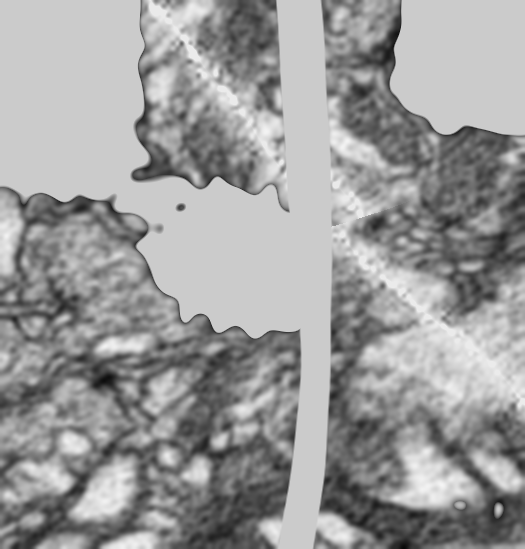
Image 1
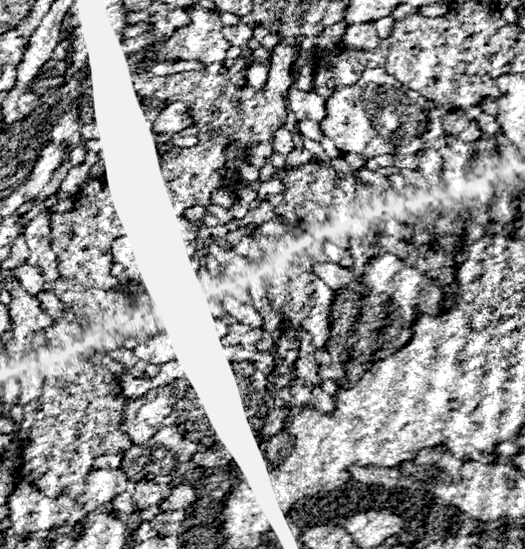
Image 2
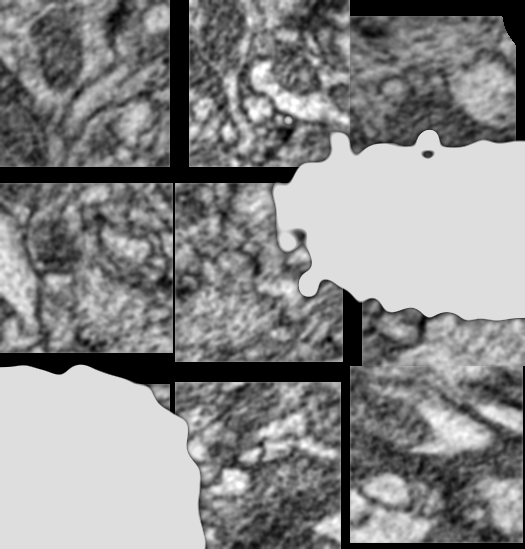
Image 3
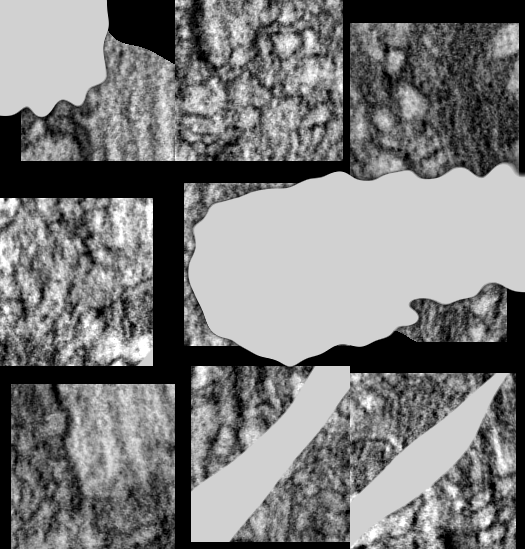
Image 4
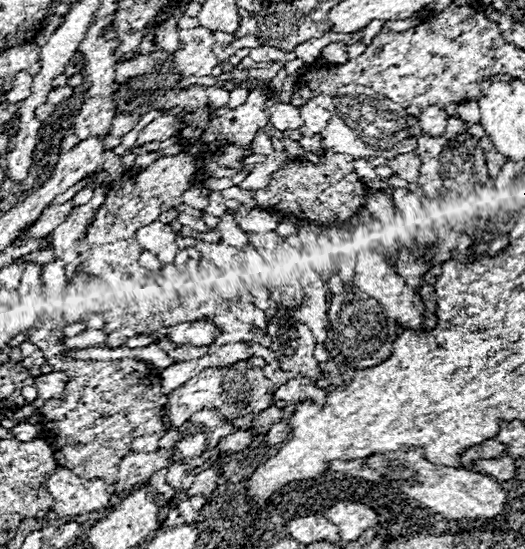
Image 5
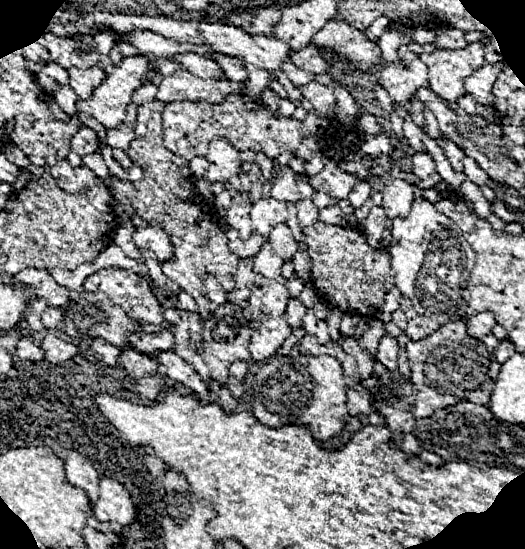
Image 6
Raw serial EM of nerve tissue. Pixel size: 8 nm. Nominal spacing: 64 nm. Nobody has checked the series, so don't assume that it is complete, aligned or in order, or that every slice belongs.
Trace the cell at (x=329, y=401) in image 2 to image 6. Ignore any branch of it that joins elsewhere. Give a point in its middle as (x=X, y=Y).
(x=183, y=372)

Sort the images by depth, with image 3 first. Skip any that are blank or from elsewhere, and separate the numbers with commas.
3, 1, 4, 6, 5, 2

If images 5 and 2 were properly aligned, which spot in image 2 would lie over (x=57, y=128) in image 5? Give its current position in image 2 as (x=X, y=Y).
(x=34, y=124)

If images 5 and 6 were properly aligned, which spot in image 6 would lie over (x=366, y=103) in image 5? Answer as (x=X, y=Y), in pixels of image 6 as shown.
(x=458, y=261)

